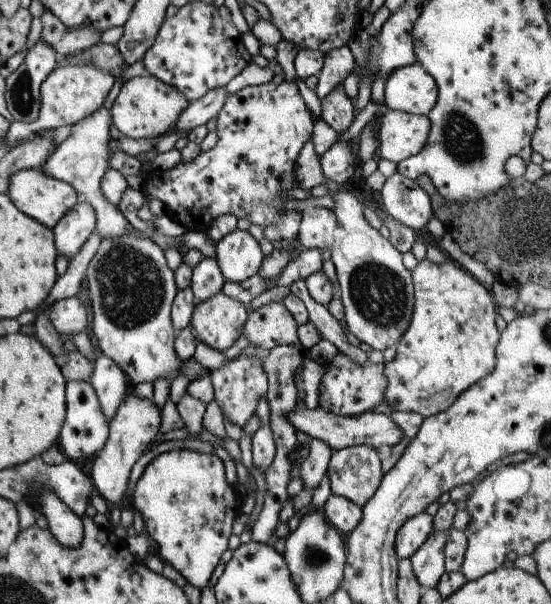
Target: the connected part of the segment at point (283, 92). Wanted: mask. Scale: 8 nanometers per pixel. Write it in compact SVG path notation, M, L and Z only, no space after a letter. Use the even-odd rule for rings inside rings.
M269 81L262 85L243 87L224 100L215 120L218 139L209 150L201 151L191 162L180 160L170 169L147 171L136 181L138 189L151 199L162 202L169 218L178 222L186 231L207 233L210 222L217 216L233 214L237 220L247 217L250 224L257 224L262 228L275 224L281 240L285 243L297 240L301 218L311 210L311 207L283 213L281 202L287 201L287 191L296 187L295 159L303 143L310 139L315 118L305 107L295 82Z

